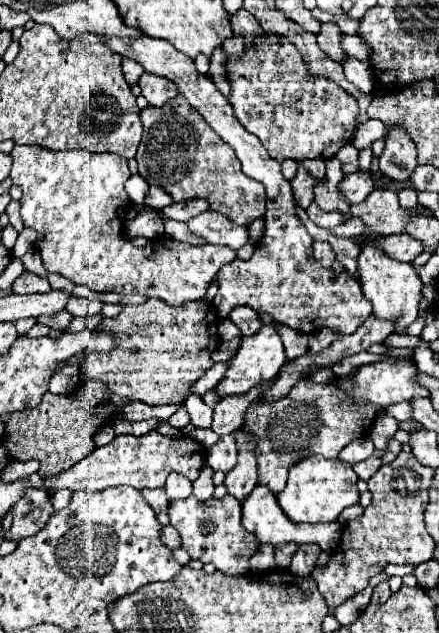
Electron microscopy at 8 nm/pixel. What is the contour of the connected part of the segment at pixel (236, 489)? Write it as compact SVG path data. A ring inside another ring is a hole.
M242 431L236 433L236 443L238 443L238 463L236 467L230 471L230 475L226 475L226 489L230 495L234 495L240 503L244 503L246 495L250 495L250 491L256 487L256 463L254 463L254 437L248 439L244 437Z

